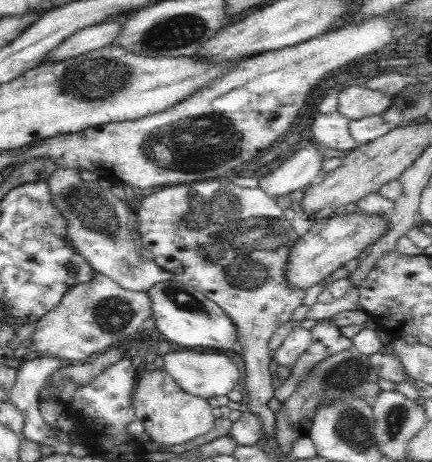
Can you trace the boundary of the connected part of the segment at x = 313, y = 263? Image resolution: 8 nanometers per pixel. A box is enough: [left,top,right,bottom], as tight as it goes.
[284,210,388,289]

